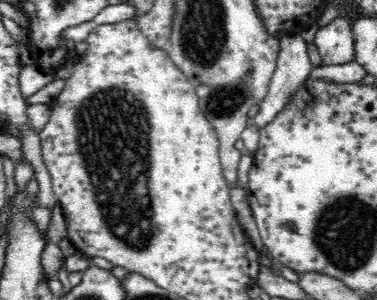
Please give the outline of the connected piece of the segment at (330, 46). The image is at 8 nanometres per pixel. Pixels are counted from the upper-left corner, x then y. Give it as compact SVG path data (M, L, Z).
M341 17L319 27L313 43L318 47L324 65L344 64L355 58L352 26Z

